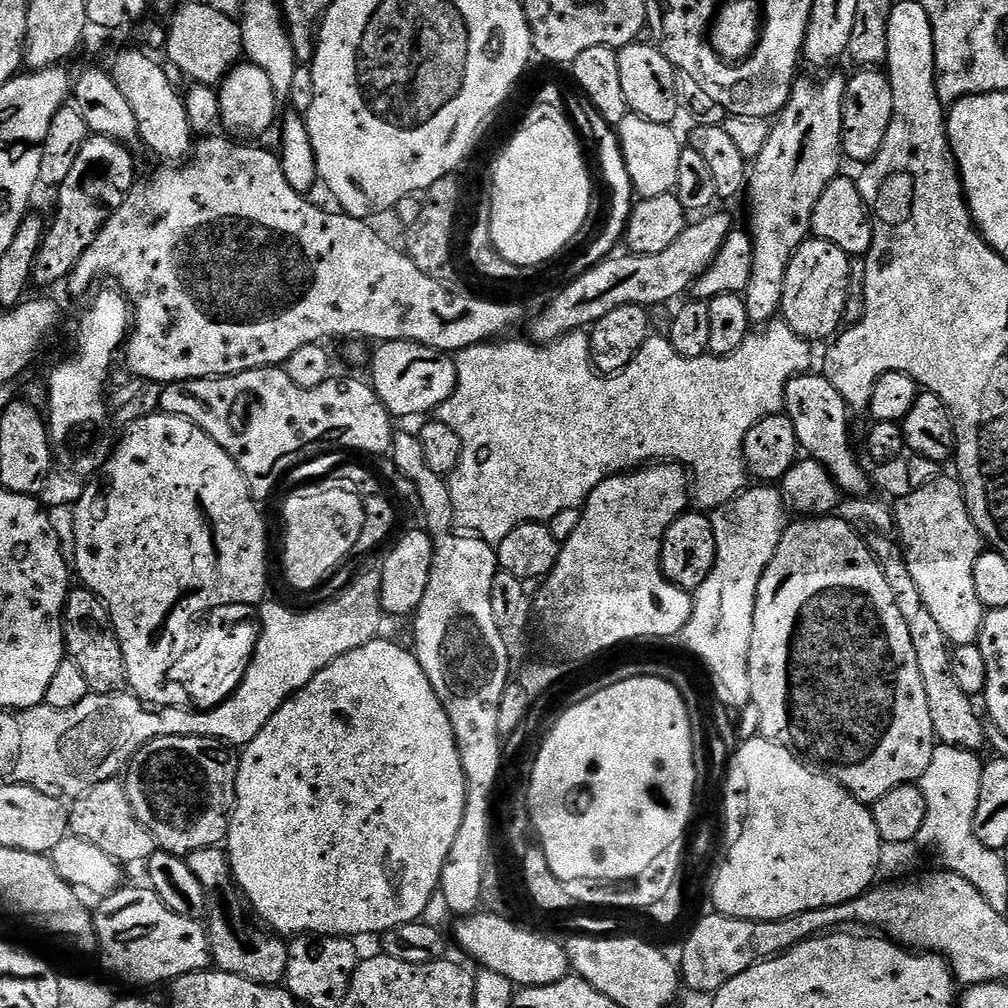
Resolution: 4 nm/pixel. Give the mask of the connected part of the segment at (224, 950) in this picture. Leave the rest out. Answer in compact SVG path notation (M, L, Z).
M223 847L207 848L206 850L194 850L187 856L190 870L202 882L204 894L206 897L206 927L208 930L208 941L212 951L212 964L221 972L238 974L247 980L253 980L259 984L271 984L280 986L285 983L284 975L288 969L288 944L285 937L263 927L251 928L248 925L248 916L250 917L250 908L244 898L244 893L236 886L236 879L232 873L232 867L228 861L228 853Z

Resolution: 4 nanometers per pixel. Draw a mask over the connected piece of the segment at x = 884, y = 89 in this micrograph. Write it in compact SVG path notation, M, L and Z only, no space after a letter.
M864 66L847 77L842 98L842 152L845 157L867 162L876 157L886 142L890 118L894 114L894 94L890 90L887 71Z

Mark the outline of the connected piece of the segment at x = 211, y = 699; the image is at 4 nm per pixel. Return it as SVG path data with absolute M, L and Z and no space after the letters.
M251 604L218 606L207 613L207 620L208 625L201 632L199 629L182 658L174 662L170 677L171 683L196 710L217 708L223 700L235 694L250 666L260 637L260 617Z

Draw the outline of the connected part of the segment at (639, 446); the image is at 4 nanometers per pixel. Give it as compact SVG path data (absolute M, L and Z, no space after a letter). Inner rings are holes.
M777 318L763 325L755 334L748 335L746 342L742 342L738 350L725 356L709 354L698 358L686 358L678 354L678 350L674 350L667 335L649 335L648 341L640 347L634 359L614 376L605 376L593 369L588 338L589 333L581 330L566 334L561 340L555 340L553 344L543 346L529 342L527 339L526 341L505 339L503 342L475 344L455 353L456 389L454 394L450 394L450 398L446 398L446 402L442 402L442 406L436 409L434 416L435 419L446 422L446 426L450 426L458 434L458 438L462 438L462 458L447 483L453 496L455 523L460 528L464 527L461 529L465 533L478 536L487 544L498 545L502 542L502 538L506 538L506 534L510 534L510 530L518 526L533 522L550 522L554 514L562 514L562 510L580 508L588 501L588 495L608 475L618 476L621 472L631 472L649 462L675 462L683 466L694 477L690 496L695 507L700 510L720 508L749 487L750 473L748 464L744 461L746 434L750 434L750 430L754 430L754 426L762 418L778 416L784 412L784 391L790 378L805 375L812 364L813 345L798 334L794 334L794 330L790 330L790 326L783 318Z

